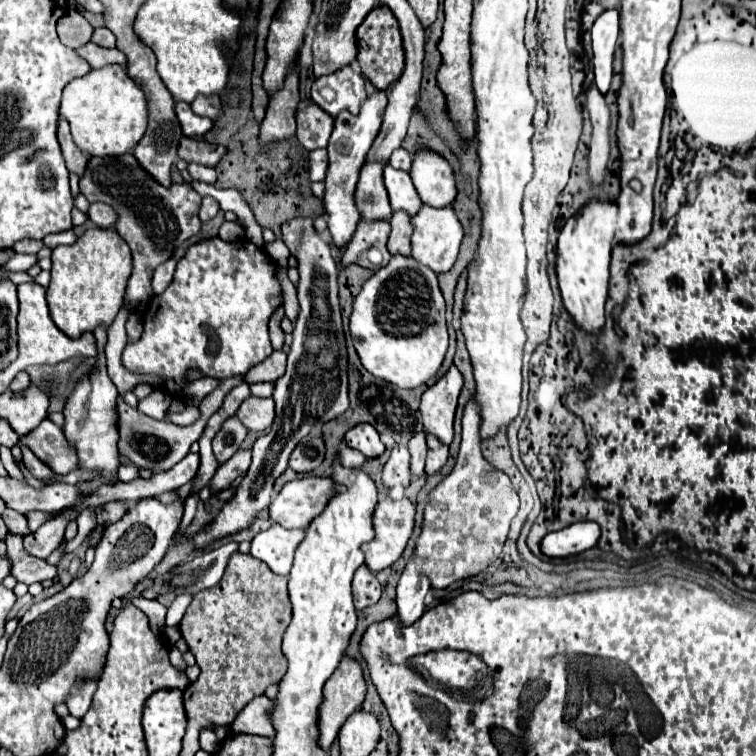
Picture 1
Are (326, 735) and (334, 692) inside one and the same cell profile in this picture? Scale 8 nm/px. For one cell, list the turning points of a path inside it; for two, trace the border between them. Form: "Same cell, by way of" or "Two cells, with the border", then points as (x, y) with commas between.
Same cell, by way of (331, 714)

